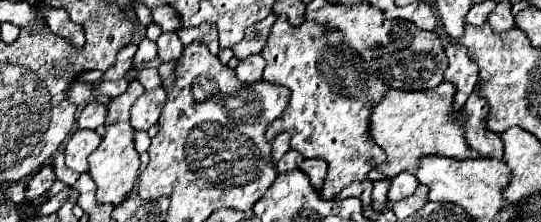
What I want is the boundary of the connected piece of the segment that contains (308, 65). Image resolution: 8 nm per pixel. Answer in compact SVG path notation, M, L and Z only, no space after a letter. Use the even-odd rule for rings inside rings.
M279 16L261 54L267 60L263 80L291 88L287 108L279 120L267 128L267 140L273 142L281 132L287 132L291 136L291 148L297 150L303 158L321 158L327 162L327 180L319 192L323 200L333 200L351 182L365 180L367 174L385 160L383 148L379 148L371 136L367 136L367 128L371 124L371 108L383 98L383 92L387 92L389 86L367 68L367 62L359 56L359 52L343 44L343 34L339 30L327 30L321 24L307 20L299 28L291 28L287 18Z

